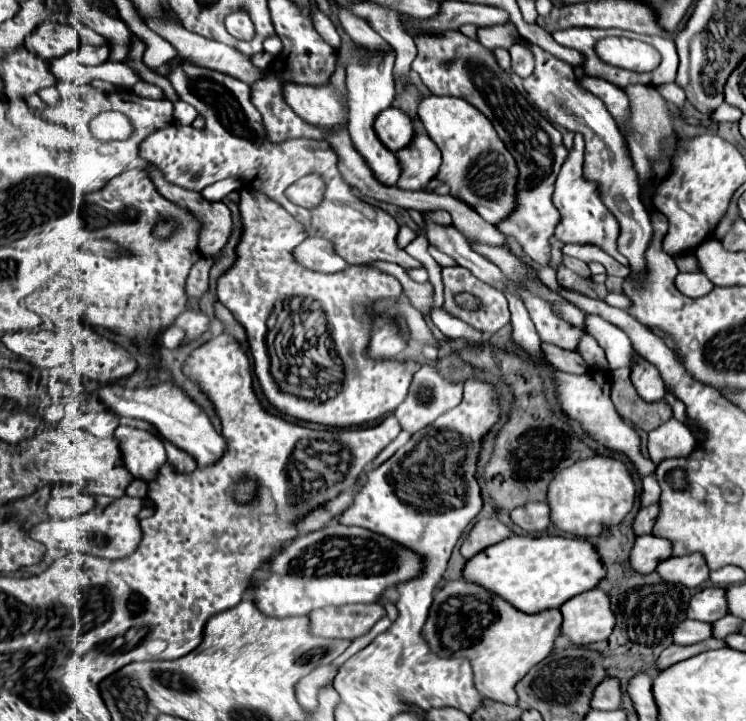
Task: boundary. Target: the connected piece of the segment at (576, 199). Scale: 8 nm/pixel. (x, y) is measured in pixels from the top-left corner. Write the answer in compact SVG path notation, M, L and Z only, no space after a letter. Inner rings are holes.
M575 134L575 144L557 176L555 192L553 192L553 204L561 214L561 220L555 228L555 238L561 240L563 244L567 244L567 242L595 242L595 246L607 250L607 254L613 256L617 262L628 266L628 260L625 256L621 256L617 250L617 236L619 236L617 218L603 204L598 186L583 177L584 152L584 137L581 134Z

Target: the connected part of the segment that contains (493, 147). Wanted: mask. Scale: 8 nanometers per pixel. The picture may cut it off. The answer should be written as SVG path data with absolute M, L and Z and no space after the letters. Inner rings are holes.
M455 96L423 98L419 104L419 120L443 154L439 180L447 182L451 186L451 194L469 204L487 222L503 222L517 204L519 170L515 166L515 158L497 136L491 120L469 102Z

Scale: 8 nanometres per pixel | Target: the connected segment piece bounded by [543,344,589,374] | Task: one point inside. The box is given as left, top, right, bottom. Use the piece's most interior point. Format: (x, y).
(571, 362)

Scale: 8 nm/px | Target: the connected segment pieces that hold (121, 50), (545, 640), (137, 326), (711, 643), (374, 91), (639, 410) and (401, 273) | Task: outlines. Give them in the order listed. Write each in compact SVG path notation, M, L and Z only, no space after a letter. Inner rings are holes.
M93 4L93 30L103 34L105 38L109 38L109 42L111 42L111 56L109 56L109 60L113 60L113 62L127 60L129 44L131 44L129 28L121 20L117 20L113 16L107 16L95 4Z
M451 580L435 592L429 618L423 626L423 638L439 656L463 656L471 662L477 690L489 700L515 704L517 682L541 660L545 660L561 634L563 616L559 610L525 614L487 588Z
M127 170L113 178L111 184L107 184L105 188L81 196L79 202L79 210L89 210L81 212L83 216L79 218L83 218L83 228L77 230L89 234L89 220L95 218L93 238L109 238L121 244L133 256L125 256L119 260L99 258L85 248L79 248L83 240L75 240L77 248L67 256L65 262L65 278L71 282L69 290L83 304L85 322L93 326L103 326L119 334L129 334L137 340L143 352L149 352L153 348L153 336L159 334L163 328L171 326L171 322L185 310L185 280L191 266L201 258L197 246L201 220L185 208L163 198L157 192L147 170ZM163 216L177 218L181 224L171 240L157 240L153 236L153 228Z
M709 638L707 642L699 642L699 644L693 644L693 646L677 646L677 644L673 644L667 650L663 650L657 664L659 664L661 670L665 670L665 668L669 668L669 666L673 666L677 662L683 662L683 660L687 660L691 656L697 656L697 654L701 654L705 650L723 648L723 646L725 646L725 642L717 640L717 638Z
M353 44L353 60L347 66L347 106L349 106L349 134L351 140L355 144L355 148L359 150L359 154L363 154L365 162L371 166L375 178L379 178L379 182L383 182L385 186L395 186L401 170L399 170L399 162L397 156L387 150L383 146L383 142L379 140L379 136L373 130L373 122L379 116L379 112L387 110L395 98L395 84L393 84L393 62L395 56L393 54L371 54L369 66L363 66L363 56L361 56L363 48Z
M617 368L611 372L611 400L617 412L629 420L637 430L651 432L663 422L667 422L673 414L665 400L661 402L645 402L635 386L629 380L627 368Z
M375 262L375 264L369 264L369 266L375 266L375 268L391 274L391 276L395 276L403 286L405 296L411 296L409 302L423 314L423 318L431 312L431 308L433 308L433 284L429 280L425 284L417 284L409 278L409 274L401 266L395 266L395 264L389 264L389 262Z

